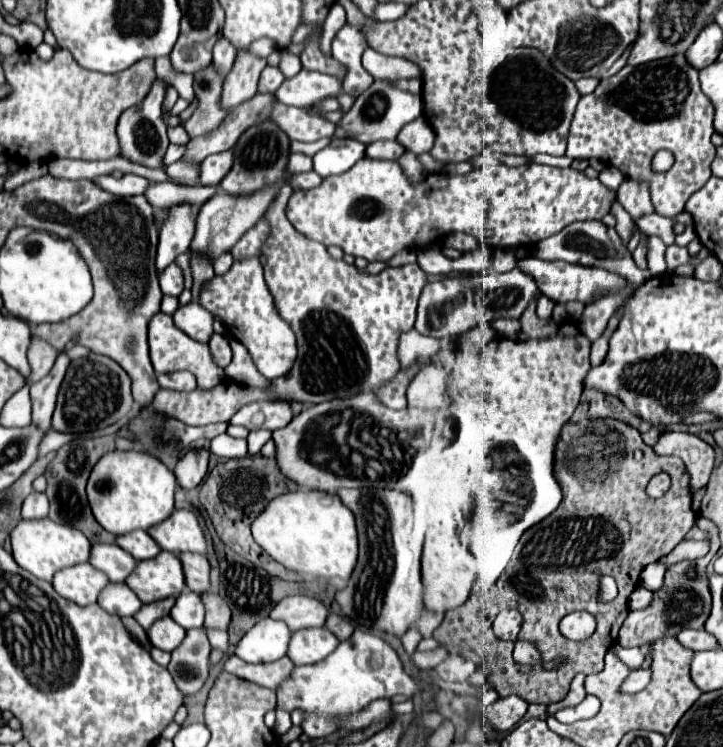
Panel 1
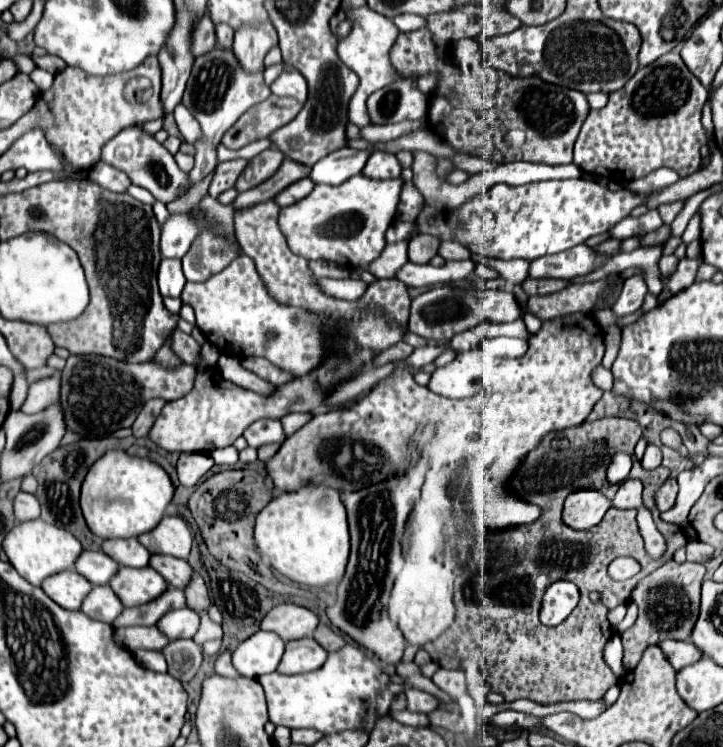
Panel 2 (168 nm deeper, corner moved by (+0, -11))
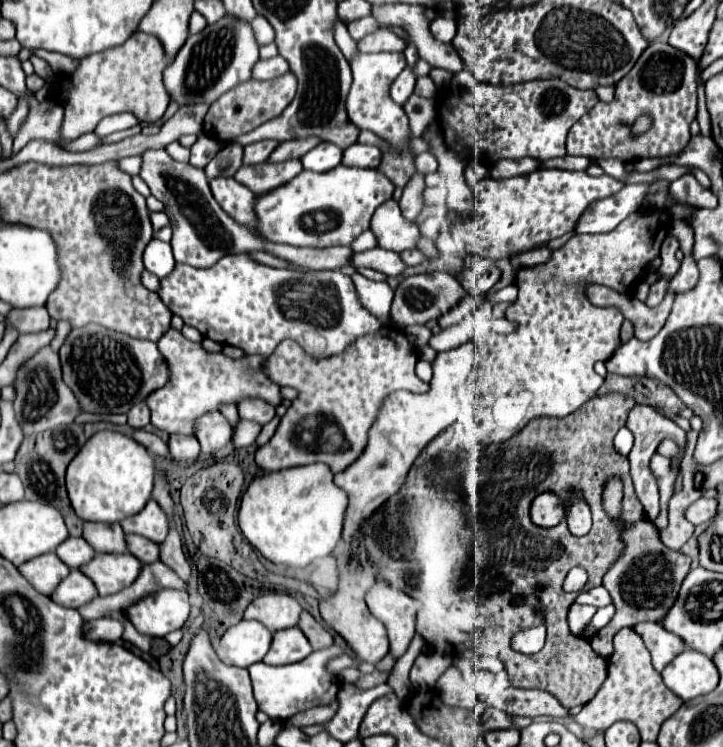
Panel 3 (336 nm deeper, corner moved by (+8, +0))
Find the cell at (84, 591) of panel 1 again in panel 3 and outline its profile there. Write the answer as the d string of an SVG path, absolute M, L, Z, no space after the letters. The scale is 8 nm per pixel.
M45 553L45 557L35 557L33 561L19 565L19 571L39 593L51 595L71 569L55 553Z

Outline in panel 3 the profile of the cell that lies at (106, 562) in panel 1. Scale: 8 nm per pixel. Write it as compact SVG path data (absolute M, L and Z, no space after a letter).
M69 537L65 539L59 547L57 547L57 555L59 559L71 567L71 569L79 569L81 565L89 563L93 557L95 557L95 549L85 541L85 539L75 539L75 537Z

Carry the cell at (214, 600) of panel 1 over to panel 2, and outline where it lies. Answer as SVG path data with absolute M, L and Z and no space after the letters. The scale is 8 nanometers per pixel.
M201 576L193 578L193 584L189 584L189 588L185 588L185 596L187 596L187 604L191 610L209 608L209 592L207 592L207 586Z

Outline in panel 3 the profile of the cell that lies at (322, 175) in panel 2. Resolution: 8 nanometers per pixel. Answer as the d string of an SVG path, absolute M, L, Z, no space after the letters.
M319 143L315 149L311 149L307 155L301 157L301 163L309 171L331 171L333 167L341 165L343 159L343 149L333 145L333 143Z

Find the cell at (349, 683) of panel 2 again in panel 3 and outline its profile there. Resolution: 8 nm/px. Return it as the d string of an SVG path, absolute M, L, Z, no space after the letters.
M331 645L327 649L313 651L303 661L291 663L291 665L271 667L267 663L253 663L253 667L249 667L249 675L251 675L253 695L255 695L259 709L265 711L271 719L287 721L289 717L293 717L301 711L321 707L321 705L331 705L337 699L341 683L339 683L339 677L327 669L327 665L331 659L335 659L343 653L345 651L339 645Z

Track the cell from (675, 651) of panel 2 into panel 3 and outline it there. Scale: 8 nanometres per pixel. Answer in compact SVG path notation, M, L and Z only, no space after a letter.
M645 623L633 629L643 637L647 649L651 651L653 667L657 671L661 671L671 659L675 659L677 653L685 651L685 643L681 641L681 637L677 637L675 633L669 633L659 623Z

